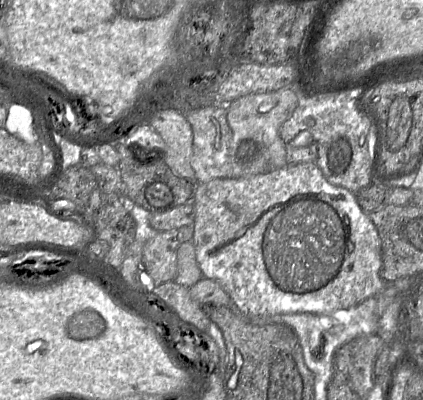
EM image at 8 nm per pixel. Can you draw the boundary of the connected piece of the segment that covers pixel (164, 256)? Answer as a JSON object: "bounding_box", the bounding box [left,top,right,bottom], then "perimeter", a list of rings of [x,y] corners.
{"bounding_box":[143,223,194,286],"perimeter":[[[194,223],[169,231],[158,232],[143,245],[143,265],[147,274],[154,281],[155,286],[174,281],[177,275],[177,249],[187,241],[192,241]]]}

